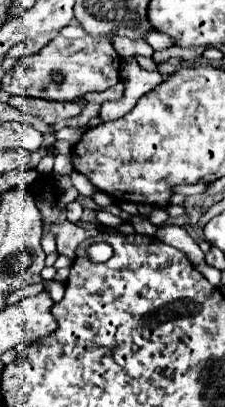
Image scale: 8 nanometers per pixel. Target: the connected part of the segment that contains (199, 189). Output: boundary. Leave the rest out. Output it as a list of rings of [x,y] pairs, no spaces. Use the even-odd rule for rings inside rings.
[[[198,183],[195,185],[177,185],[173,187],[173,193],[181,193],[181,195],[195,195],[206,191],[208,184]]]

